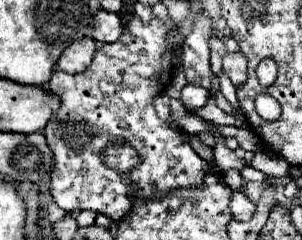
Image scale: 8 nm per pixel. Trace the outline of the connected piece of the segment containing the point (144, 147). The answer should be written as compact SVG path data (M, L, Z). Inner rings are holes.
M134 16L124 32L128 32L128 40L120 38L114 44L104 44L100 50L96 50L94 60L88 70L80 74L68 74L68 72L54 72L50 78L50 94L54 94L60 100L58 112L48 120L44 128L46 142L54 156L54 168L52 168L52 186L50 194L54 196L56 204L66 210L68 214L78 214L82 210L94 210L100 214L106 214L112 220L122 220L130 208L132 208L132 190L142 192L144 198L148 198L154 190L158 192L170 192L180 186L200 186L206 172L220 172L216 164L210 164L202 160L190 146L188 134L180 128L170 128L164 124L152 106L152 100L166 90L172 70L174 70L174 56L180 52L184 38L180 32L176 32L174 38L168 38L168 34L178 28L174 20L158 20L152 16L148 24L144 24L138 16ZM118 142L128 142L140 156L140 164L150 164L150 168L134 168L130 172L116 172L114 168L106 166L102 162L102 152Z

